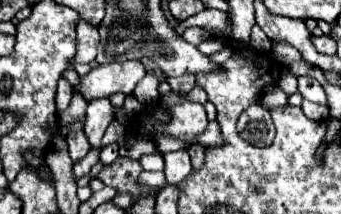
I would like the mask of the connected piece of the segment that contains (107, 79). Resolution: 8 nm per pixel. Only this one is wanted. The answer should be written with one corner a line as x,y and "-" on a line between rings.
140,60
122,62
122,64
104,64
98,68
92,68
76,86
72,86
74,92
78,92
86,102
96,98
106,98
110,94
122,92
132,94
134,86
146,76
146,68

